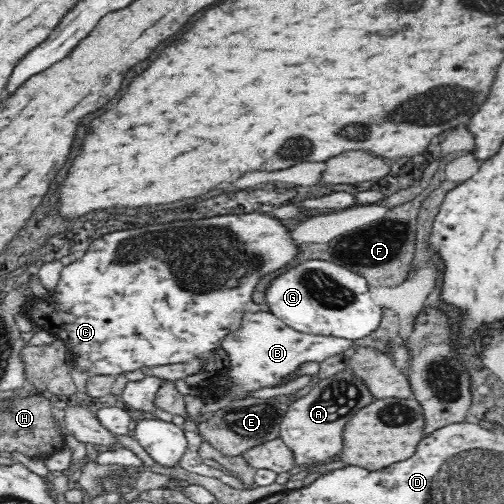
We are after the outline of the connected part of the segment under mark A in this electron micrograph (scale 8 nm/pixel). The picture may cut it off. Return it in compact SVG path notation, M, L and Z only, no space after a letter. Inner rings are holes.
M346 367L330 378L322 378L308 394L287 407L279 425L279 438L292 449L296 464L326 463L342 450L344 428L352 415L375 400L367 383Z

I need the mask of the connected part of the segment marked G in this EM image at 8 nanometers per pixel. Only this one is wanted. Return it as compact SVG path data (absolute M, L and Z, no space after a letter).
M304 259L280 272L268 284L265 302L278 320L298 332L351 341L372 334L383 317L383 309L372 302L365 276L320 259Z

